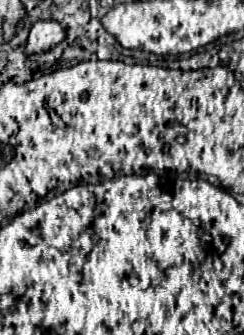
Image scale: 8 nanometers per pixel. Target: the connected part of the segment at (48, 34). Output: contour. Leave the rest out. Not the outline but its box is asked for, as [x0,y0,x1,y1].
[27,20,65,54]

